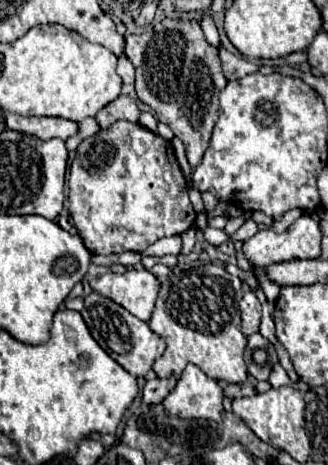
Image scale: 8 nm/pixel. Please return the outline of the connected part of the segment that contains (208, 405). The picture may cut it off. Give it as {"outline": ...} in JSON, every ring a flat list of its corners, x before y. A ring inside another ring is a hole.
{"outline":[[187,365,177,387,163,399,163,407,169,415,183,419,221,421,223,395,219,381,205,375,197,365]]}

